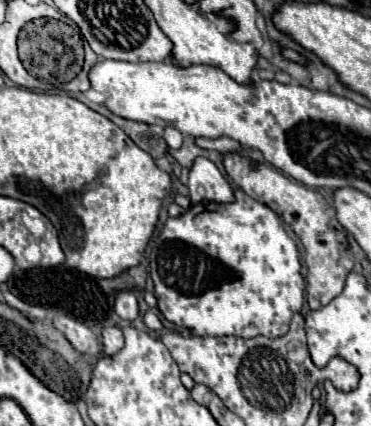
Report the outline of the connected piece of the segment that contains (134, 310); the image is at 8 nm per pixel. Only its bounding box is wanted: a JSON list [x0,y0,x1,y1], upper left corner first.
[114,290,138,320]

